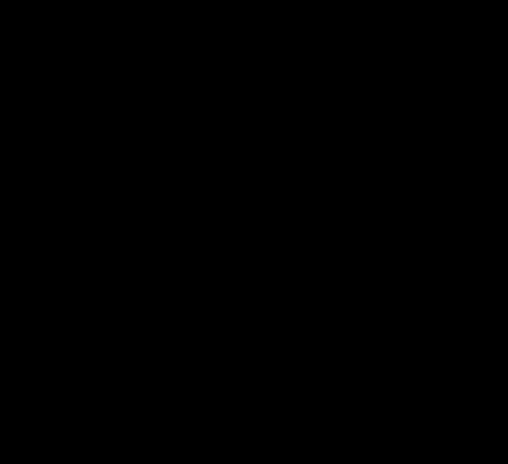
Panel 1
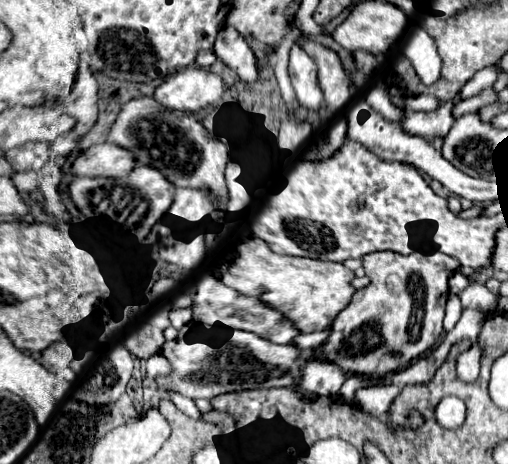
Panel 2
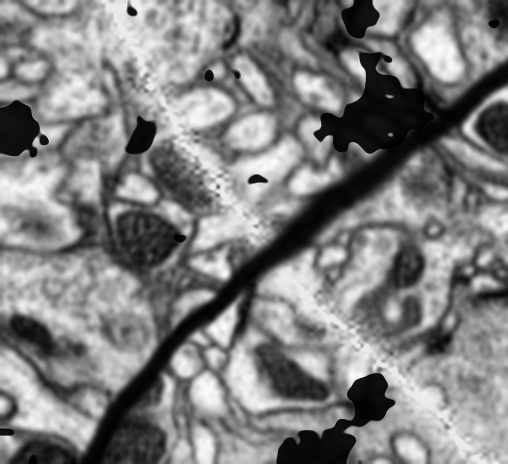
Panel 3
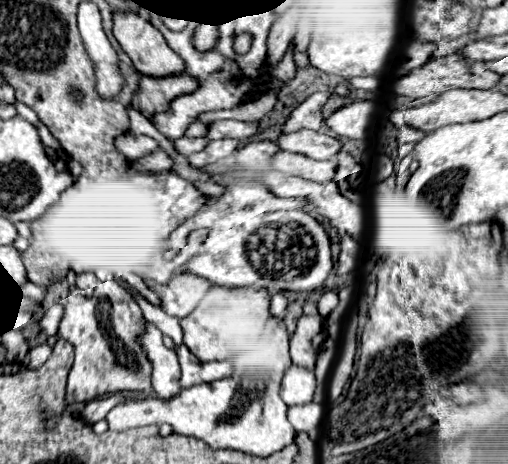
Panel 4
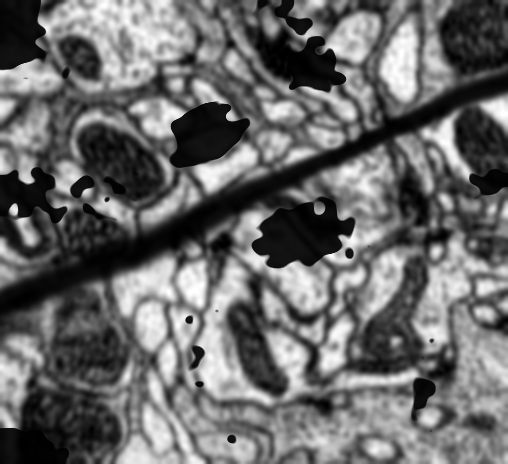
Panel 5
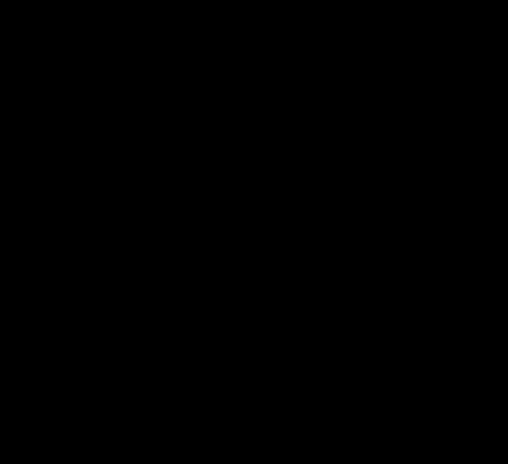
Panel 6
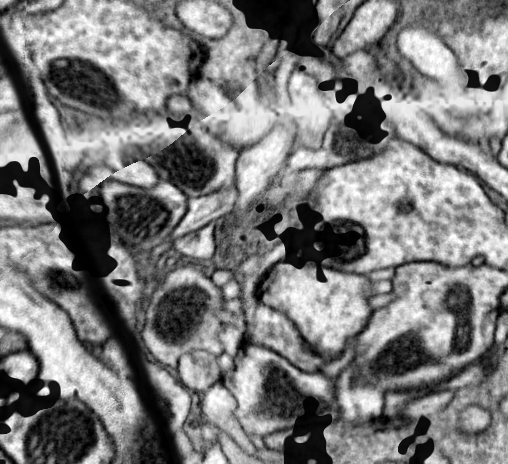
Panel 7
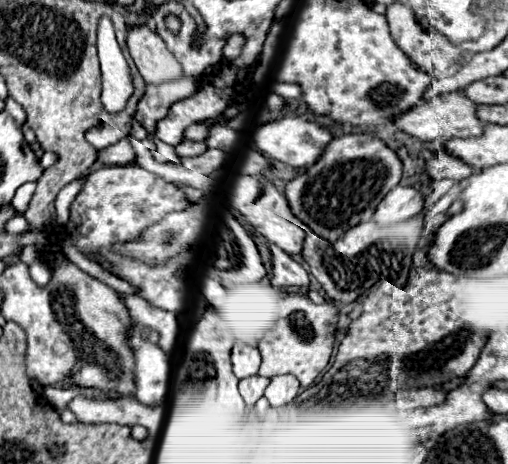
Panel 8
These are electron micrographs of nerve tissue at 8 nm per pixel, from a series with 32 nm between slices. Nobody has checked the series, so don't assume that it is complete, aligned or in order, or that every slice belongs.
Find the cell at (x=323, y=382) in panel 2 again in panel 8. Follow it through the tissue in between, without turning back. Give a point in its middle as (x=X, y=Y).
(x=152, y=385)

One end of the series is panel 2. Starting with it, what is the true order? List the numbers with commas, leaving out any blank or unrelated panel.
2, 7, 3, 5, 8, 4

